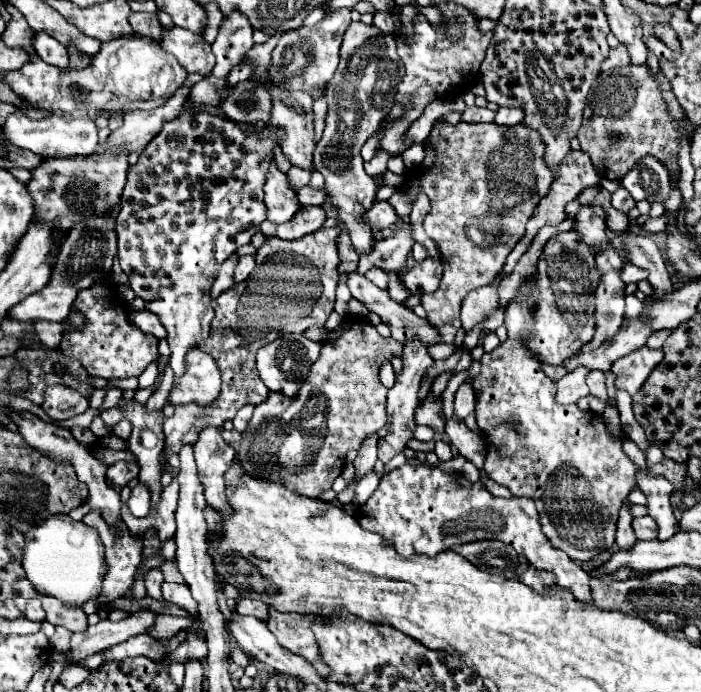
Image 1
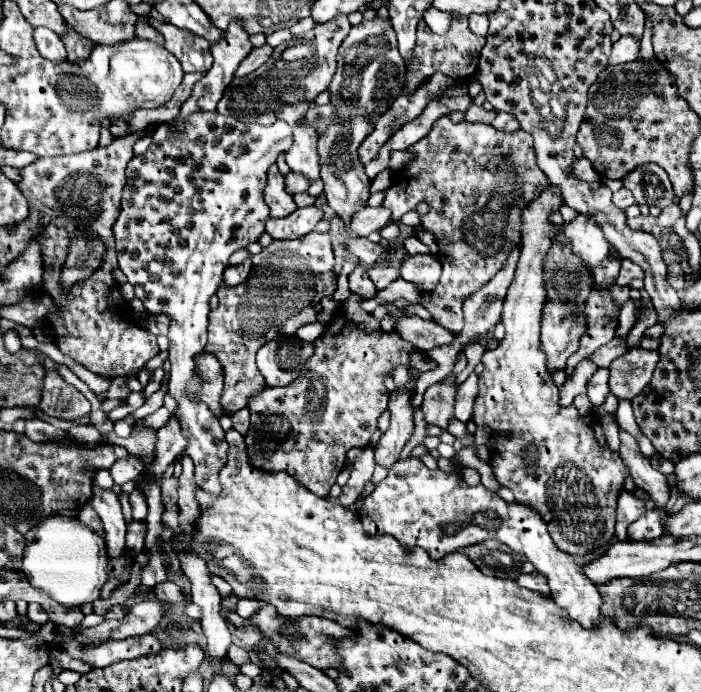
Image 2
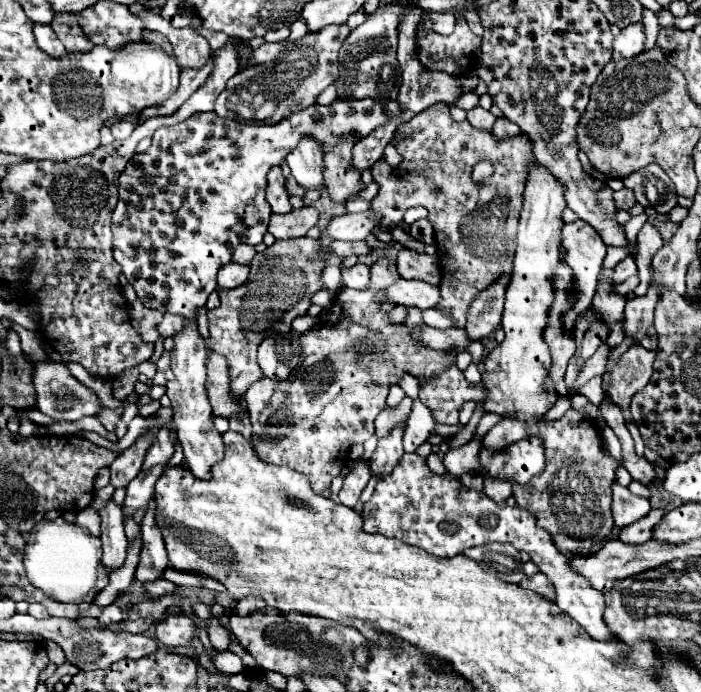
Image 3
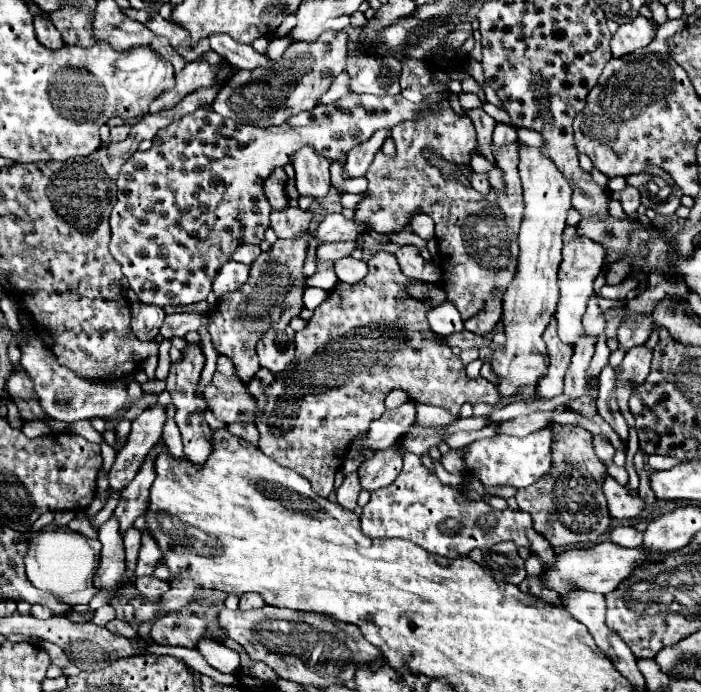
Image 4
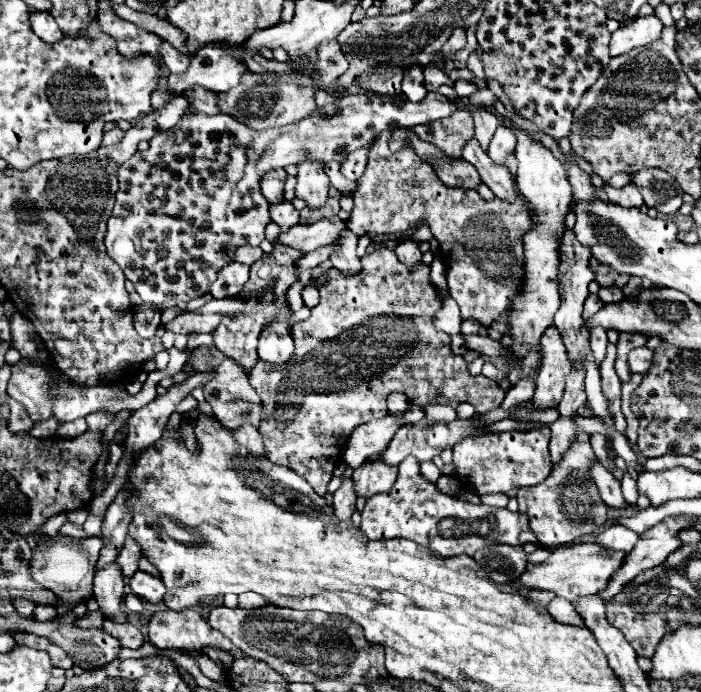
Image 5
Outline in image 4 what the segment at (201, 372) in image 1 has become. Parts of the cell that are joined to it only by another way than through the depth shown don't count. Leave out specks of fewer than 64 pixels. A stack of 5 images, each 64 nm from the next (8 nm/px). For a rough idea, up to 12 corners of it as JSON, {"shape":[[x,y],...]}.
{"shape":[[220,356],[204,390],[224,424],[254,422],[256,400]]}

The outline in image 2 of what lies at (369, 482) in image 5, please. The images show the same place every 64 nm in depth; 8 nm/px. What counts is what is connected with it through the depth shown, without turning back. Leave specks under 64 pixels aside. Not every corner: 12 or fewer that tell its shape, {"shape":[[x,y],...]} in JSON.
{"shape":[[410,392],[390,394],[390,428],[374,450],[376,464],[392,468],[414,422]]}

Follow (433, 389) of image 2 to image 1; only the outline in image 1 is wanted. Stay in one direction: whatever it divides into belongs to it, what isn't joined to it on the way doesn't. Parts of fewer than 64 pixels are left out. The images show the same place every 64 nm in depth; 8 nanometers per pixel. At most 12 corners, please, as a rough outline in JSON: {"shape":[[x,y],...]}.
{"shape":[[432,390],[418,410],[418,424],[444,432],[442,396]]}

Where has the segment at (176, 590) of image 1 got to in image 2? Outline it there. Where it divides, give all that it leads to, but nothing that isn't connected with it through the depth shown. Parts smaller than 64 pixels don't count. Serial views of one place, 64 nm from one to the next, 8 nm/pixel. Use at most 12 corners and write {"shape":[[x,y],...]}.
{"shape":[[170,580],[156,584],[158,600],[182,602],[182,588]]}

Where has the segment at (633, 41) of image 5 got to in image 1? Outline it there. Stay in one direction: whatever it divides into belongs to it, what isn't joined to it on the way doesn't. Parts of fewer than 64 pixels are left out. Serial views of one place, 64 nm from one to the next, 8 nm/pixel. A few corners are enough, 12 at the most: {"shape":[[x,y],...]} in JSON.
{"shape":[[626,44],[610,50],[602,70],[630,64]]}

